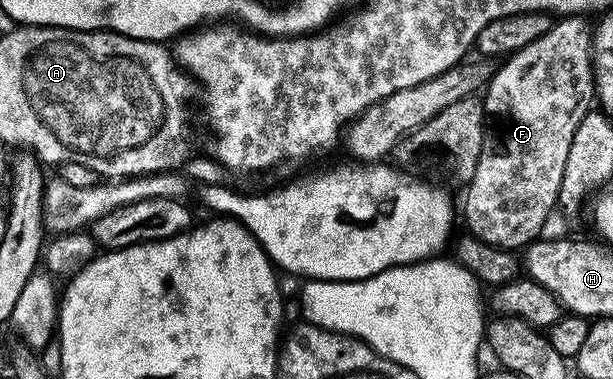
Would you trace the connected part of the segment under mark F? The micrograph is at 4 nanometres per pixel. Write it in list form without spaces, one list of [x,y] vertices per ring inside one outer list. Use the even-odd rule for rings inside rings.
[[[561,17],[546,31],[546,35],[542,35],[538,39],[534,39],[534,43],[530,43],[526,47],[522,47],[517,53],[511,54],[503,62],[504,65],[495,70],[491,81],[488,82],[482,93],[482,104],[485,114],[496,124],[496,129],[489,128],[487,130],[484,142],[482,143],[482,151],[478,155],[478,167],[474,167],[474,179],[470,179],[464,193],[464,221],[468,224],[467,232],[477,237],[480,241],[492,245],[496,249],[504,249],[511,251],[520,251],[532,244],[541,236],[540,233],[544,229],[544,224],[548,221],[552,209],[557,208],[560,198],[560,187],[562,185],[562,171],[566,171],[566,154],[570,151],[570,139],[574,139],[574,131],[578,127],[578,123],[582,123],[582,119],[590,112],[594,105],[594,94],[596,91],[596,82],[592,80],[592,30],[587,17]]]

